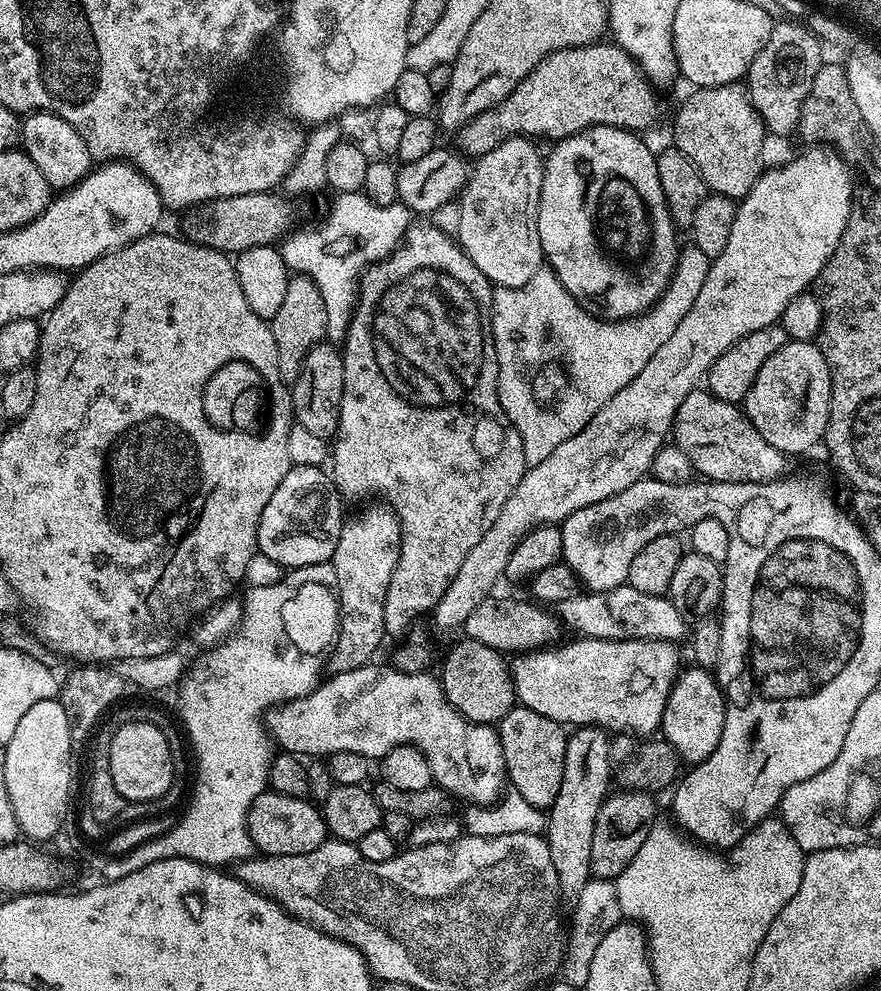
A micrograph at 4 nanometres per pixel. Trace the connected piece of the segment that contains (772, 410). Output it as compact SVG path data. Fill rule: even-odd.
M789 340L782 350L774 350L758 370L754 386L742 401L742 411L774 450L785 454L808 452L824 439L831 397L830 370L819 346L806 340Z

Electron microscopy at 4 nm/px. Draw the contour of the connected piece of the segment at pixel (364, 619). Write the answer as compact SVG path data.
M387 506L370 508L356 521L345 523L330 563L336 575L336 601L340 604L340 626L336 642L326 660L329 673L362 668L386 640L384 607L386 590L396 569L400 553L400 519Z

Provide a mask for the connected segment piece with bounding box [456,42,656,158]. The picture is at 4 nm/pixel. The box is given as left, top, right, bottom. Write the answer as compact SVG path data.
M597 42L584 44L580 48L563 48L557 52L551 52L520 85L513 90L500 104L494 105L490 110L470 118L458 130L460 136L456 140L459 155L464 158L479 158L486 155L494 146L506 142L511 136L525 136L537 138L545 136L548 142L565 140L568 136L578 134L584 128L593 128L599 124L626 128L629 130L641 130L652 124L656 116L656 98L653 87L645 80L639 65L631 56L621 50L615 42Z

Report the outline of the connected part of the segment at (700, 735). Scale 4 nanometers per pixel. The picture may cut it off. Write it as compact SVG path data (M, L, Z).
M697 666L685 667L670 690L670 698L664 707L659 731L685 765L695 766L710 758L722 738L724 729L725 693L711 671Z

